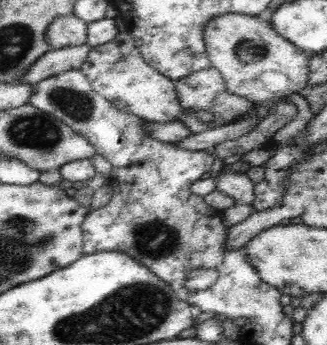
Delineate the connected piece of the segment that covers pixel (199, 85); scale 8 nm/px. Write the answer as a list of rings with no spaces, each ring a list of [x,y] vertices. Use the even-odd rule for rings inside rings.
[[[212,67],[192,72],[190,75],[186,75],[184,79],[175,81],[174,88],[176,88],[178,102],[180,102],[180,115],[184,111],[188,111],[188,109],[195,113],[202,110],[211,111],[214,115],[213,123],[216,126],[222,126],[234,121],[238,116],[249,112],[255,105],[254,102],[248,101],[246,98],[230,93],[220,72]]]

